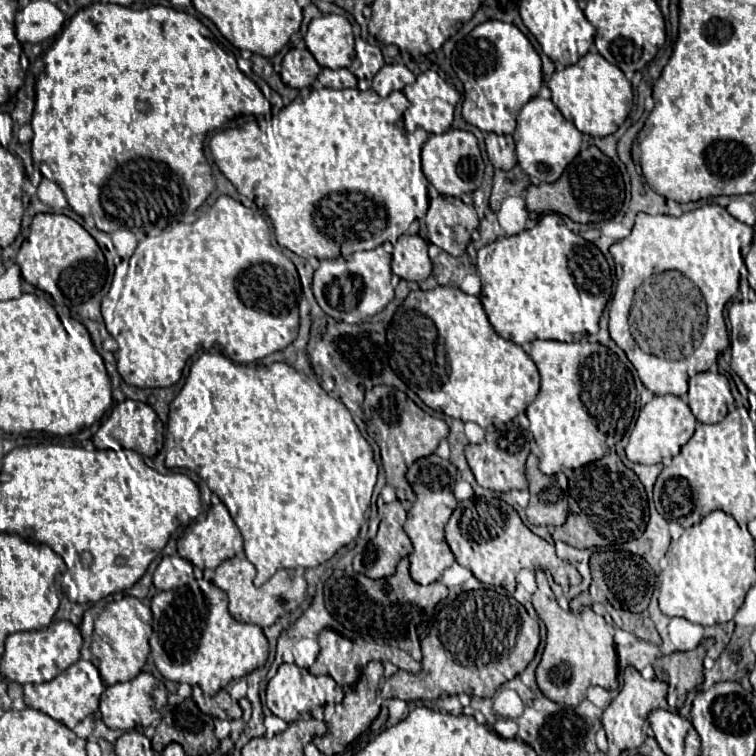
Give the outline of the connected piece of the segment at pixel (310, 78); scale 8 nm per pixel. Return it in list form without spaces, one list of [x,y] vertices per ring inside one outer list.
[[[291,48],[283,58],[283,70],[281,78],[291,88],[307,88],[317,80],[317,74],[321,72],[321,66],[313,58],[309,50],[297,50]]]

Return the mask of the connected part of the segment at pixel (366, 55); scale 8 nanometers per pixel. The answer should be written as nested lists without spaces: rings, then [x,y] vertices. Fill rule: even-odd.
[[[359,36],[355,38],[355,58],[353,58],[353,64],[349,70],[359,80],[371,80],[381,70],[383,64],[385,64],[385,60],[379,46],[363,42]]]

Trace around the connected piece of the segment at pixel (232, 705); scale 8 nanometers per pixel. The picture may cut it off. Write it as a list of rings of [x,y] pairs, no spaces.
[[[196,685],[192,687],[191,697],[203,713],[212,717],[233,720],[241,716],[241,708],[225,690],[219,690],[215,696],[208,696]]]

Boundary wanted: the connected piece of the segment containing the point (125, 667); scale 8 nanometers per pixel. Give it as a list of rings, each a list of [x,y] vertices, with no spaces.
[[[123,596],[107,604],[93,604],[83,614],[81,658],[97,666],[101,680],[111,686],[135,678],[150,653],[149,638],[153,633],[150,607],[133,596]]]

